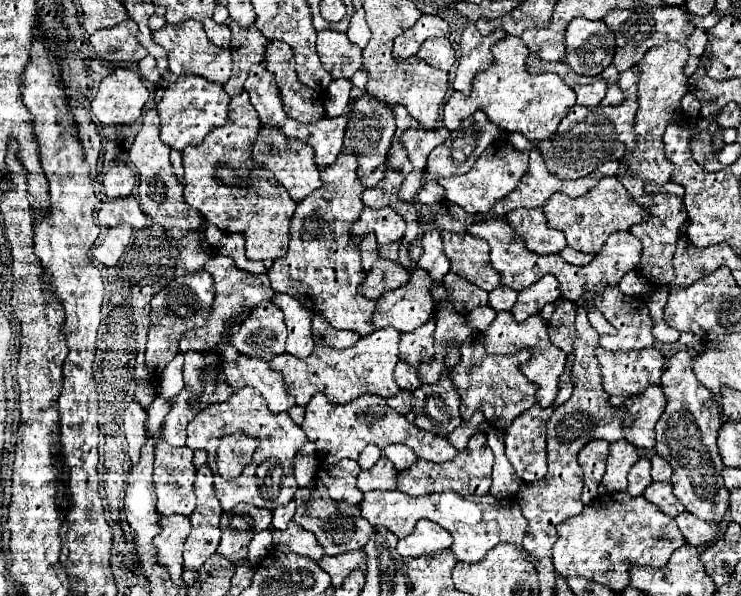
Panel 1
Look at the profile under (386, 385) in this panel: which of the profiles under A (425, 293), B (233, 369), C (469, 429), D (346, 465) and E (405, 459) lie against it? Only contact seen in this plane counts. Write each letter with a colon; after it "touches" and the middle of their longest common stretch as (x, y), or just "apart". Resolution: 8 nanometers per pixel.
A: touches (388, 326)
B: touches (283, 381)
C: apart
D: apart
E: apart

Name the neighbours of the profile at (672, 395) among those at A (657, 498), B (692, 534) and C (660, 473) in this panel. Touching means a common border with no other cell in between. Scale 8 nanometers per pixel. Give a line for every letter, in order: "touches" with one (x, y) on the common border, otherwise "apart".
A: touches (677, 497)
B: touches (700, 517)
C: touches (668, 464)

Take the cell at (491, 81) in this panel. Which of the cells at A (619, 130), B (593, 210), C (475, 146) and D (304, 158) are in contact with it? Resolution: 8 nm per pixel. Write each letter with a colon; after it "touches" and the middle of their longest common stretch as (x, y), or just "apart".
A: touches (546, 137)
B: apart
C: touches (487, 119)
D: apart

